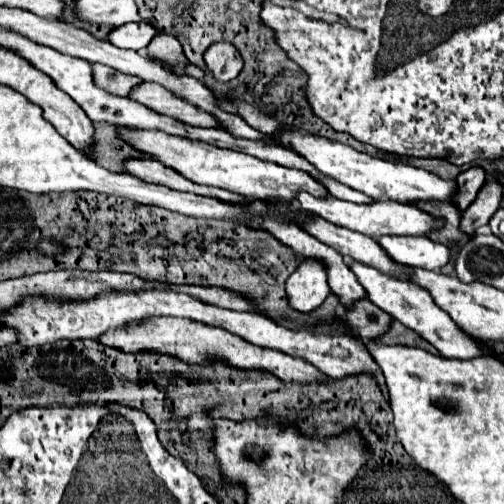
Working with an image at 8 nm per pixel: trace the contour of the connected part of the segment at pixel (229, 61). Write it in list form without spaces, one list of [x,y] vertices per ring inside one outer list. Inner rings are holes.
[[[217,42],[209,46],[209,50],[205,52],[205,64],[217,82],[229,82],[237,78],[243,68],[239,52],[229,42]]]

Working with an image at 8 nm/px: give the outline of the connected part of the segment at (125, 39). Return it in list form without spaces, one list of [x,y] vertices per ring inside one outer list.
[[[131,22],[127,26],[117,26],[107,34],[107,40],[119,48],[131,48],[131,50],[143,50],[151,38],[155,36],[155,28],[147,22]]]

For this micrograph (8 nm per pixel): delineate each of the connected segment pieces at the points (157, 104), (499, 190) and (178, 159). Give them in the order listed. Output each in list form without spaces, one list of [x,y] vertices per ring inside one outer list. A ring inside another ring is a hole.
[[[141,82],[139,86],[135,86],[135,90],[131,90],[129,98],[143,102],[143,106],[151,106],[151,110],[159,110],[159,114],[171,114],[171,118],[179,118],[189,126],[203,126],[203,128],[217,126],[217,120],[211,114],[197,110],[195,106],[183,102],[181,98],[177,98],[175,94],[153,82]]]
[[[487,180],[483,184],[483,188],[479,190],[477,198],[463,212],[461,230],[467,232],[467,234],[475,234],[477,228],[483,226],[483,224],[487,224],[489,218],[495,214],[495,210],[499,208],[501,198],[503,198],[503,186],[499,186],[499,182]]]
[[[133,128],[133,130],[123,132],[121,138],[127,140],[137,150],[151,154],[165,166],[177,170],[191,182],[217,186],[217,188],[235,192],[247,200],[261,198],[261,200],[295,202],[299,192],[309,192],[315,198],[329,198],[327,190],[323,190],[323,184],[315,182],[315,178],[311,178],[311,174],[307,174],[303,170],[295,170],[295,168],[285,168],[285,166],[279,166],[273,162],[265,162],[259,158],[251,158],[249,154],[243,154],[243,152],[217,148],[217,146],[211,146],[205,142],[193,142],[187,138],[169,136],[165,132],[155,132],[155,130],[135,130]]]

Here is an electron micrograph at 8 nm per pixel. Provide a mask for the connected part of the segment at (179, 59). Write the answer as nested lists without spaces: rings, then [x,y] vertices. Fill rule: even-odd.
[[[159,34],[159,38],[155,38],[155,42],[151,42],[151,46],[145,48],[147,56],[151,58],[159,58],[161,62],[171,62],[171,64],[189,64],[181,44],[177,42],[175,36],[169,34]]]

